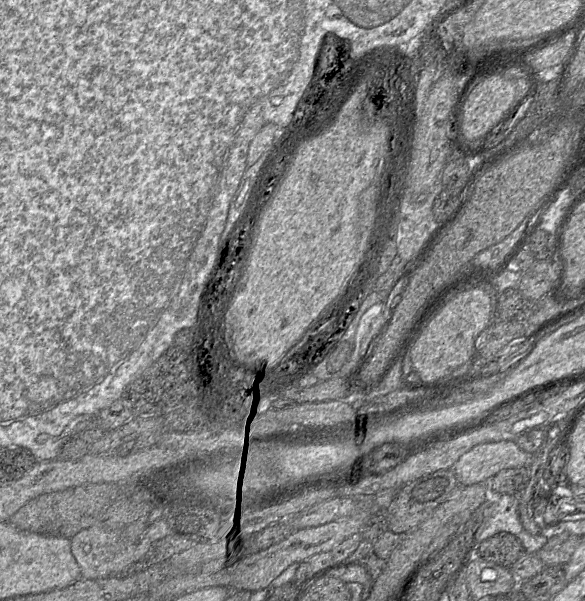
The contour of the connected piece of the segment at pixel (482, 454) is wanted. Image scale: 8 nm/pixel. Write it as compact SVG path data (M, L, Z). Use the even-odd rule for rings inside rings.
M515 441L482 443L463 454L452 470L459 485L488 484L504 469L529 468L531 458Z

